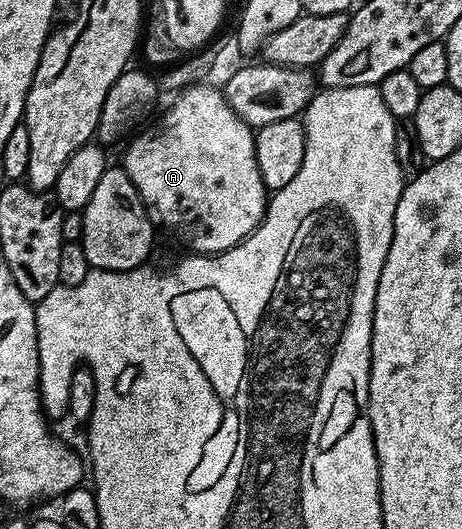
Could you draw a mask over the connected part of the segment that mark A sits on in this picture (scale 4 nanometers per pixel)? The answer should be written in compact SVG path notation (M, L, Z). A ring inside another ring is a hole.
M199 84L189 86L186 90L181 91L175 97L178 99L167 108L166 115L155 126L150 126L147 130L139 129L125 143L125 145L127 144L126 155L123 156L122 162L120 162L121 169L125 170L127 176L132 180L132 184L144 204L146 215L150 217L150 221L154 223L159 231L167 230L172 237L179 238L190 249L187 251L193 252L194 254L219 254L236 244L240 244L262 222L262 217L266 215L266 203L268 201L268 191L264 180L260 176L260 168L256 164L255 131L244 120L240 120L240 116L236 116L236 112L228 104L225 93L219 87L217 90L216 87L210 85Z

